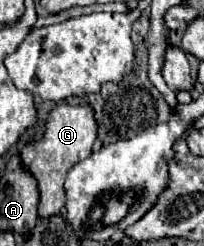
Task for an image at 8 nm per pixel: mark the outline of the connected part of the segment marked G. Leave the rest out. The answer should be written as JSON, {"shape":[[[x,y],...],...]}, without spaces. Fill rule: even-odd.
{"shape":[[[59,103],[47,119],[47,129],[41,141],[33,141],[21,149],[19,159],[21,165],[37,179],[39,185],[39,217],[47,219],[53,215],[59,215],[61,207],[65,205],[65,189],[63,181],[67,171],[79,163],[81,159],[87,159],[91,155],[91,147],[97,139],[97,123],[93,117],[93,111],[89,105],[67,105]]]}

